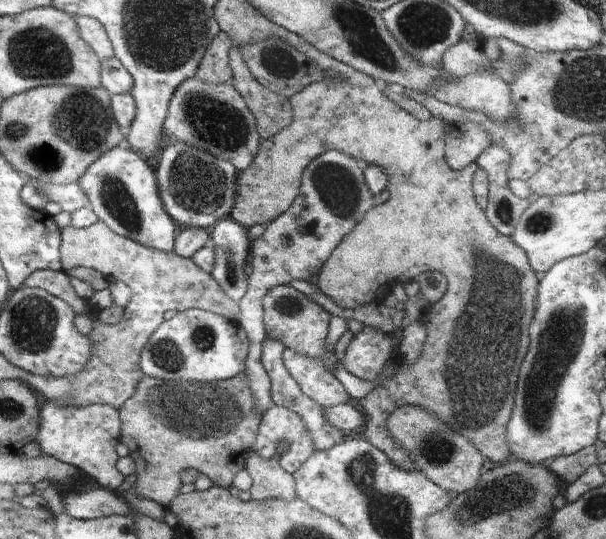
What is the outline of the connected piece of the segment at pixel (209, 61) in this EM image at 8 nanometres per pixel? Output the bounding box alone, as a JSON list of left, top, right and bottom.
[194,30,233,85]

